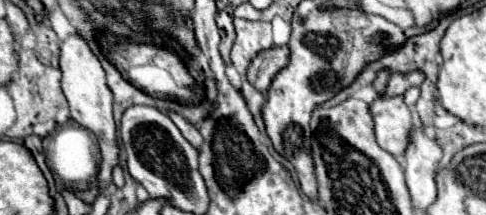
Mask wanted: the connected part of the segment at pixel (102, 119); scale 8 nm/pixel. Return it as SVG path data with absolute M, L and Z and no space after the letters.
M73 33L71 37L67 37L61 45L61 73L63 73L63 93L69 101L69 109L71 109L71 117L83 125L85 129L89 129L91 133L95 133L99 145L101 145L101 155L103 155L103 163L99 169L99 185L101 189L105 189L109 177L111 177L111 169L117 165L119 159L119 149L117 149L117 129L115 129L115 121L113 121L113 93L107 85L107 77L105 77L105 69L101 65L101 61L97 59L97 55L89 49L87 39L83 39L79 33Z

